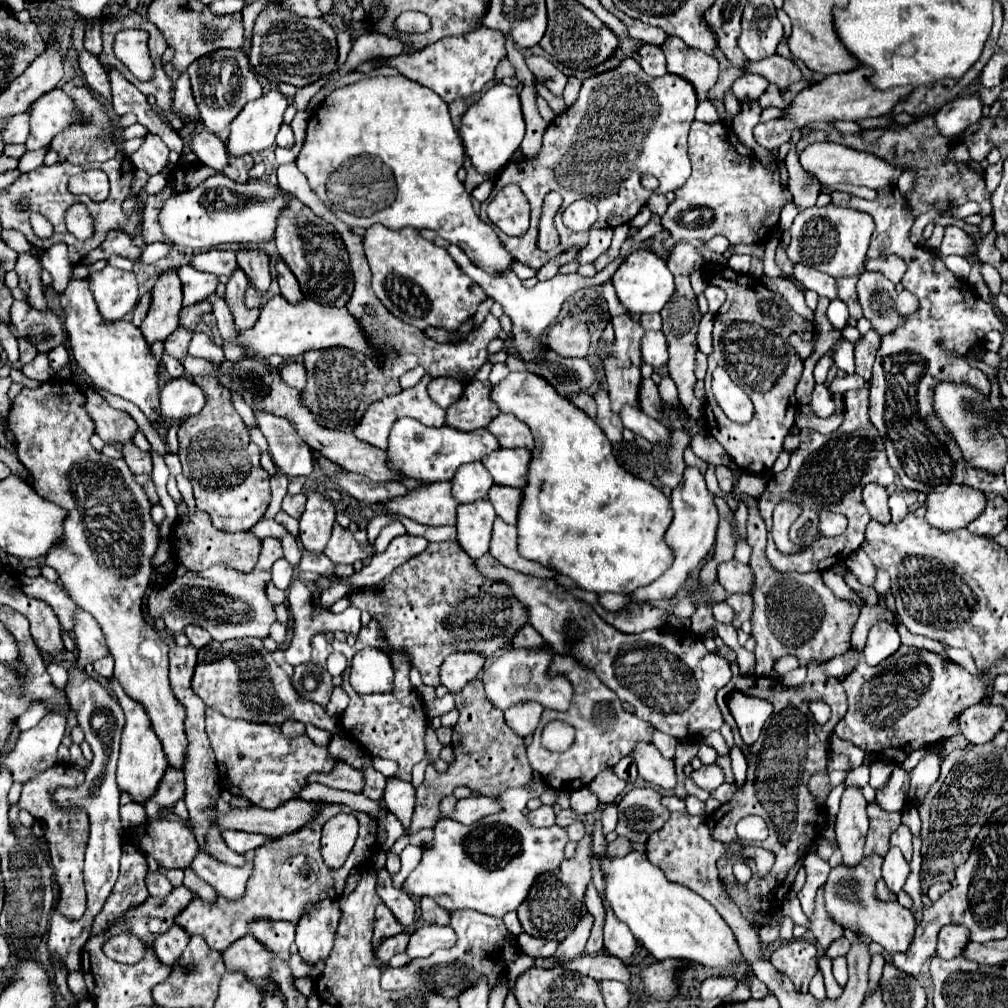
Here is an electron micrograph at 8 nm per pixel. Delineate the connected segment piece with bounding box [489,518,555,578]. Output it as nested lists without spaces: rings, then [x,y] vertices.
[[[495,518],[489,552],[503,566],[507,566],[511,570],[517,570],[521,574],[529,574],[529,576],[537,576],[537,578],[553,578],[555,576],[553,570],[519,556],[519,552],[517,552],[517,530],[515,530],[515,526],[505,524],[501,518]]]

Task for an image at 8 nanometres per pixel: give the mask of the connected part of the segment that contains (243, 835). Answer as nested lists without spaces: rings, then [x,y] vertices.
[[[223,830],[221,836],[223,836],[225,844],[233,852],[239,852],[239,854],[243,854],[251,848],[257,848],[269,840],[269,836],[263,836],[263,834],[249,834],[249,832],[237,832],[237,830]]]

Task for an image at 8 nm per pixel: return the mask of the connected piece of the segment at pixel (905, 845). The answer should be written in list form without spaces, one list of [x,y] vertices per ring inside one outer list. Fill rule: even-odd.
[[[901,824],[893,834],[891,834],[891,846],[899,846],[903,856],[907,860],[911,860],[911,854],[913,854],[913,846],[911,846],[911,830],[909,826]]]

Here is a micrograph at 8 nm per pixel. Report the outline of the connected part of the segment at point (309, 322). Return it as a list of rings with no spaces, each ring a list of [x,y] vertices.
[[[275,296],[269,302],[265,302],[261,306],[259,320],[255,322],[255,326],[249,328],[249,332],[237,332],[235,344],[241,346],[245,356],[259,356],[261,360],[271,354],[279,354],[281,358],[293,358],[311,348],[319,350],[319,348],[333,348],[333,346],[343,346],[363,352],[373,360],[381,358],[371,346],[367,346],[357,320],[345,308],[327,308],[311,300],[289,304],[283,296]]]

